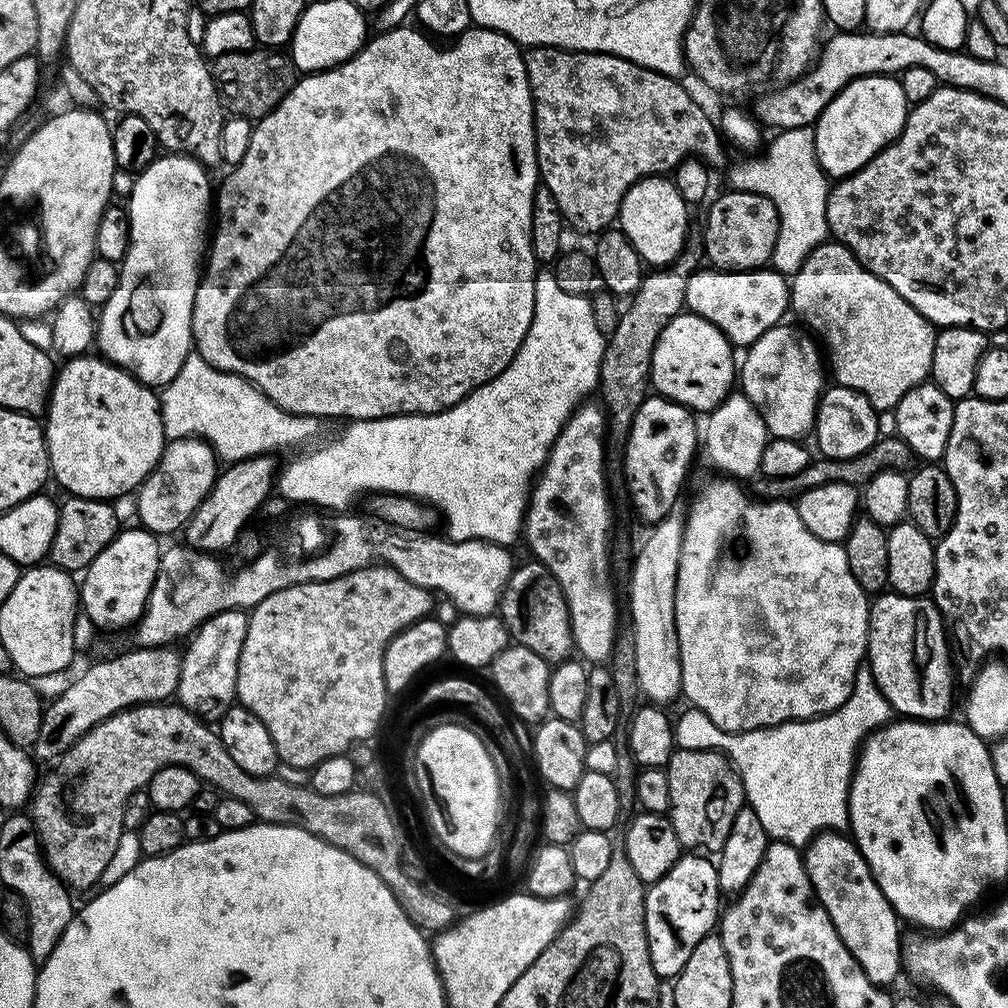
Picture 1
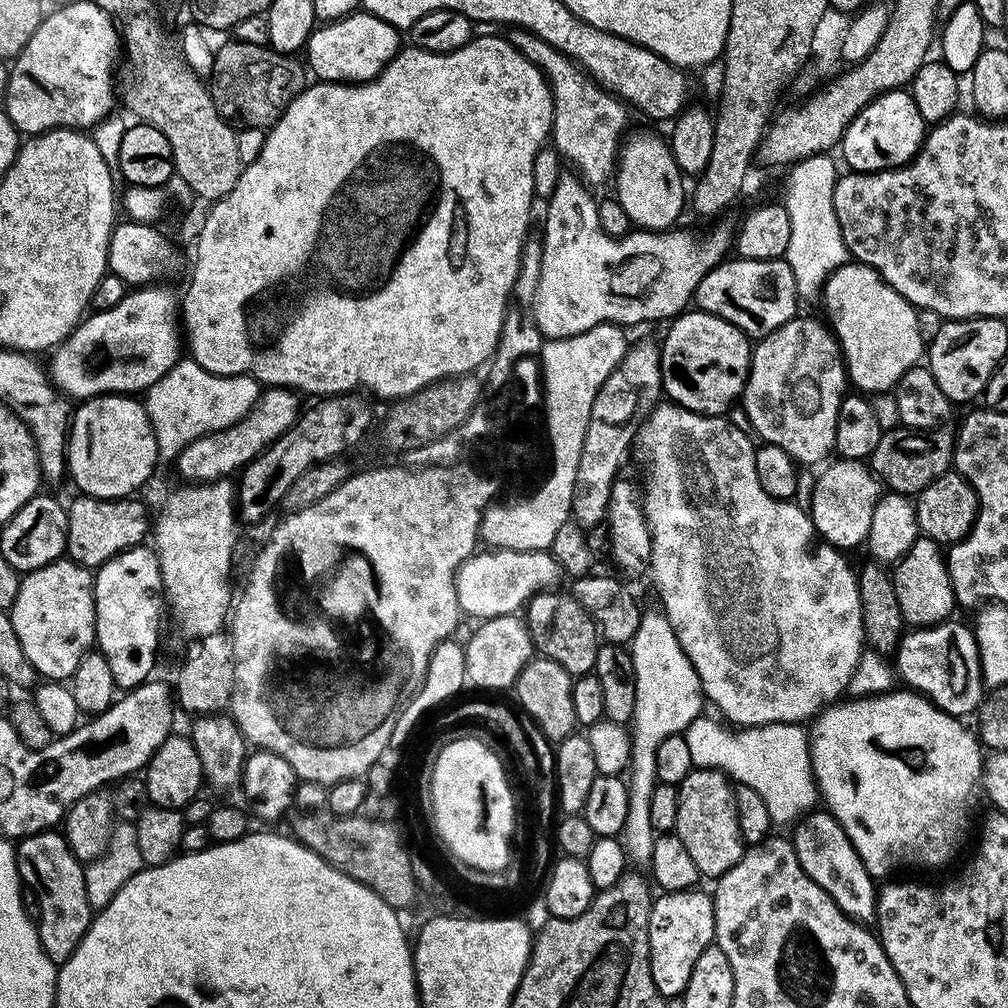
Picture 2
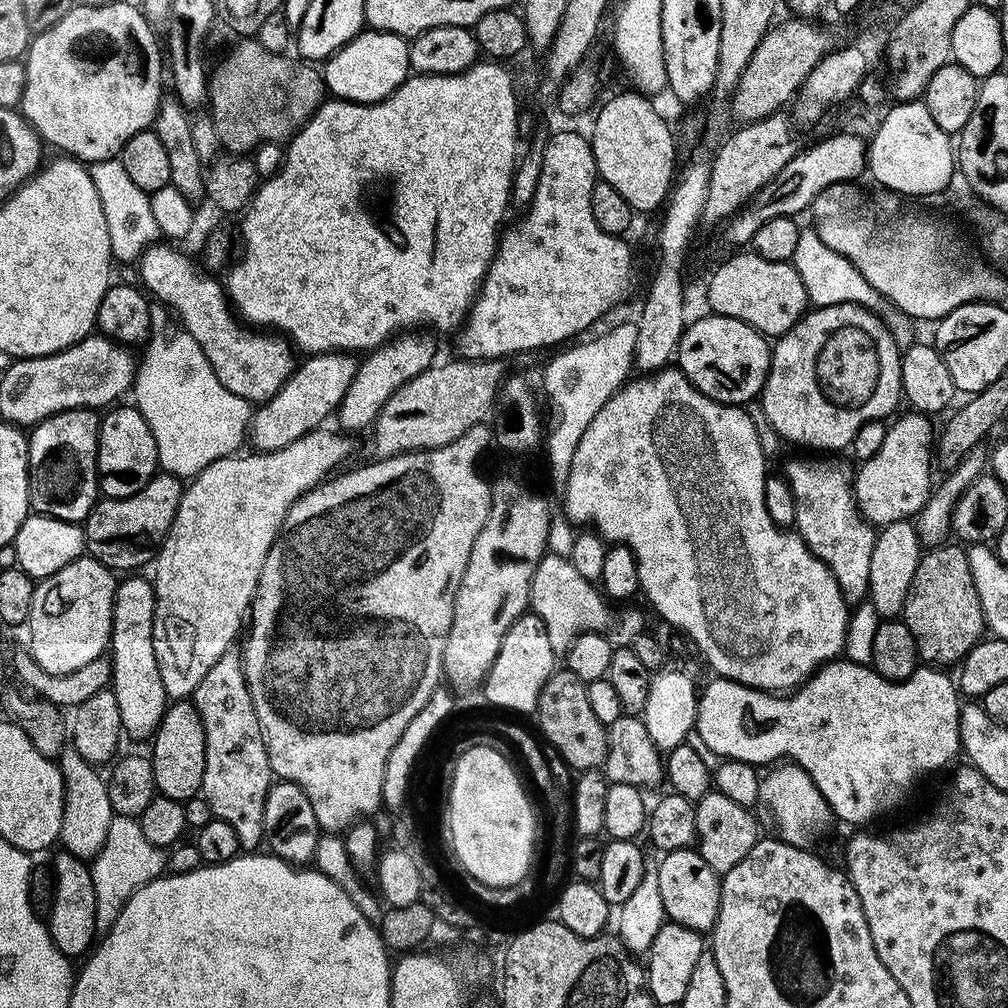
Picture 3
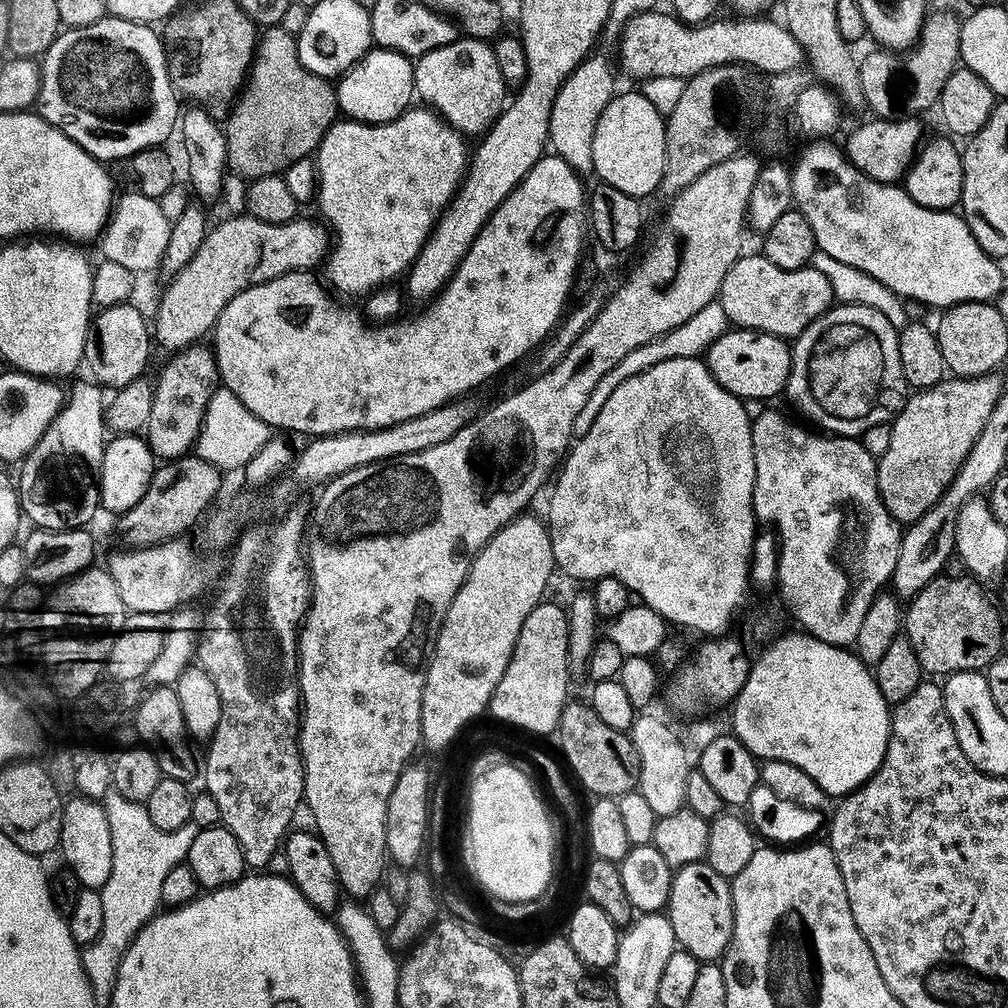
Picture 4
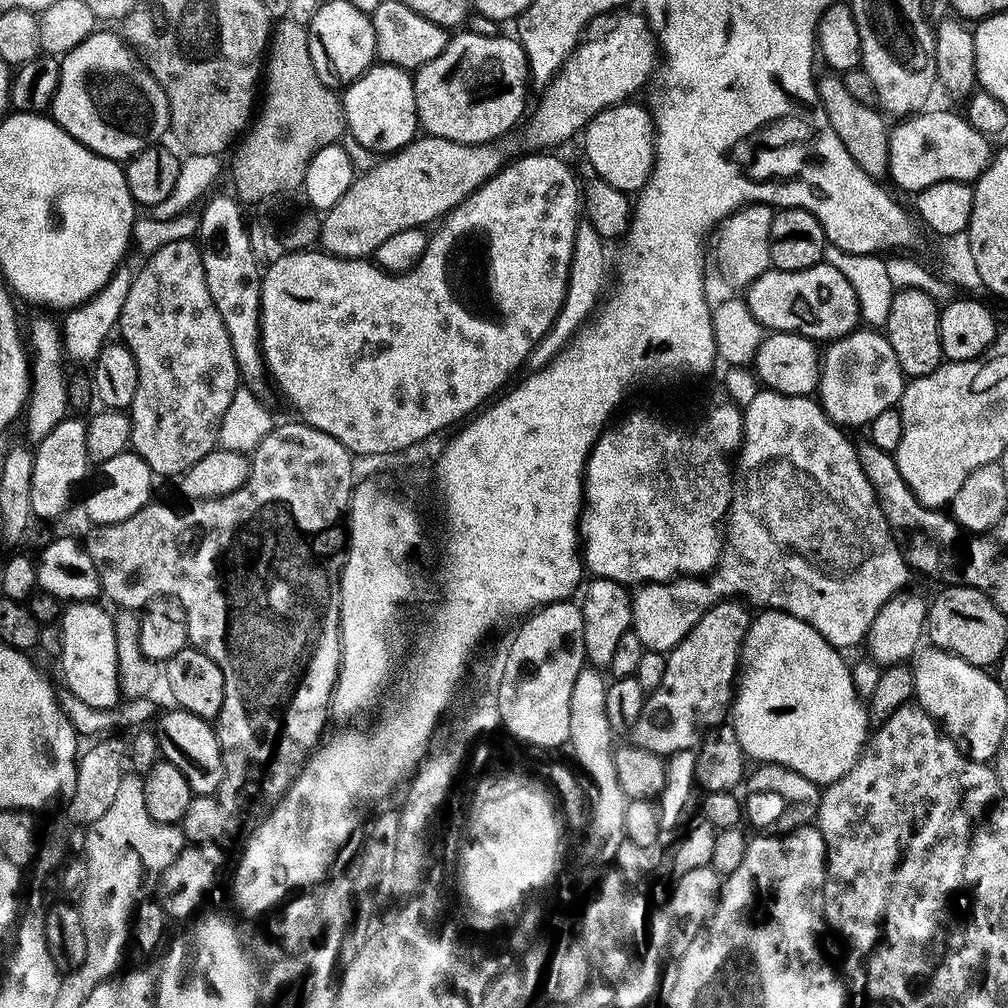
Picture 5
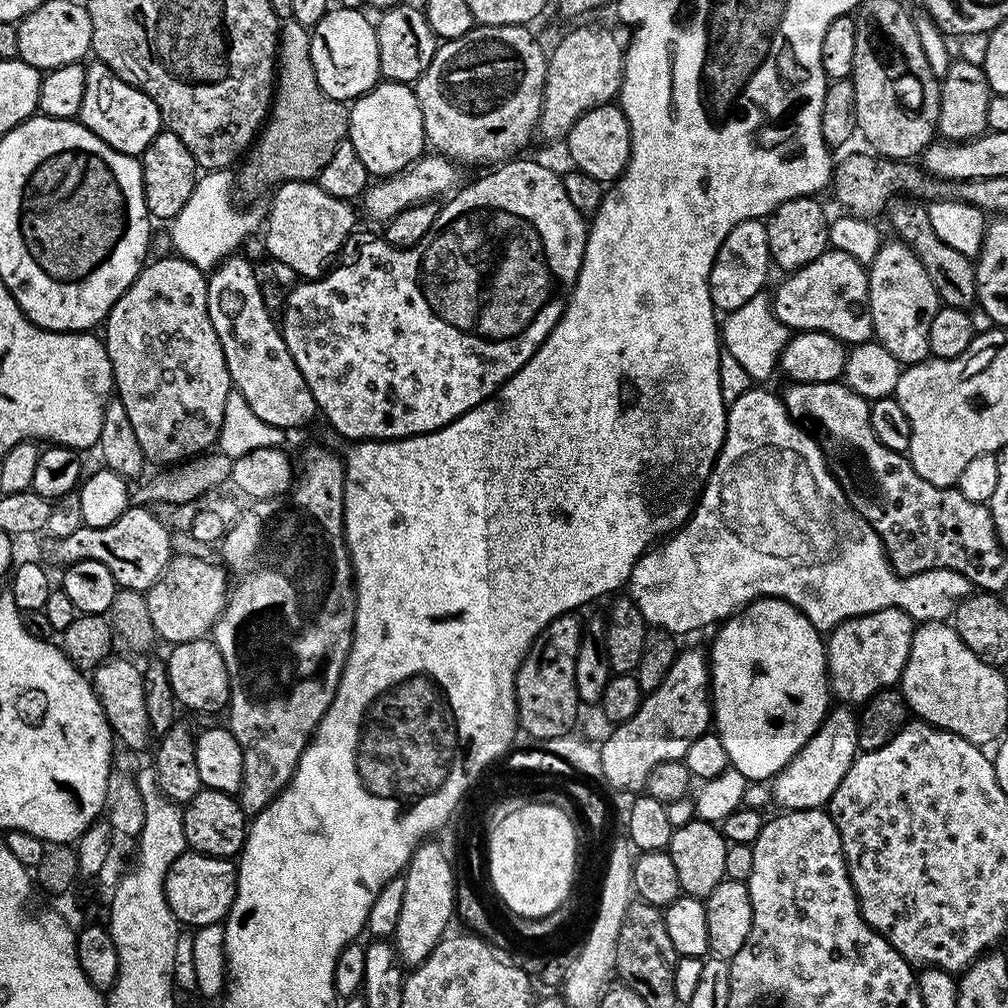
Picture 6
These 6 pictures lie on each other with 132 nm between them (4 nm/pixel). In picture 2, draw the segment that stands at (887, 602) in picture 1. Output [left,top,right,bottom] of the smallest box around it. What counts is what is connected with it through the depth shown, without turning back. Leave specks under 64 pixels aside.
[894,618,986,718]

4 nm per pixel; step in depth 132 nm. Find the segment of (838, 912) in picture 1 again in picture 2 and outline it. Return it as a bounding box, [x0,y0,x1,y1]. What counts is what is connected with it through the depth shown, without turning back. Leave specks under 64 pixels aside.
[792,811,877,922]

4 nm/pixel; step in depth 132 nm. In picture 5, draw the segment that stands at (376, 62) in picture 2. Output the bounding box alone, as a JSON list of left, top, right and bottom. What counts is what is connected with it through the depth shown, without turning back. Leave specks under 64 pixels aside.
[342,63,418,154]

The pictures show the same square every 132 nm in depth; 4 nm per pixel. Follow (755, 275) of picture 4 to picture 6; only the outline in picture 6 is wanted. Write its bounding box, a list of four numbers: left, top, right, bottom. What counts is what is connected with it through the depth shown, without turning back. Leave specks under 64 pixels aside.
[774,250,873,346]

